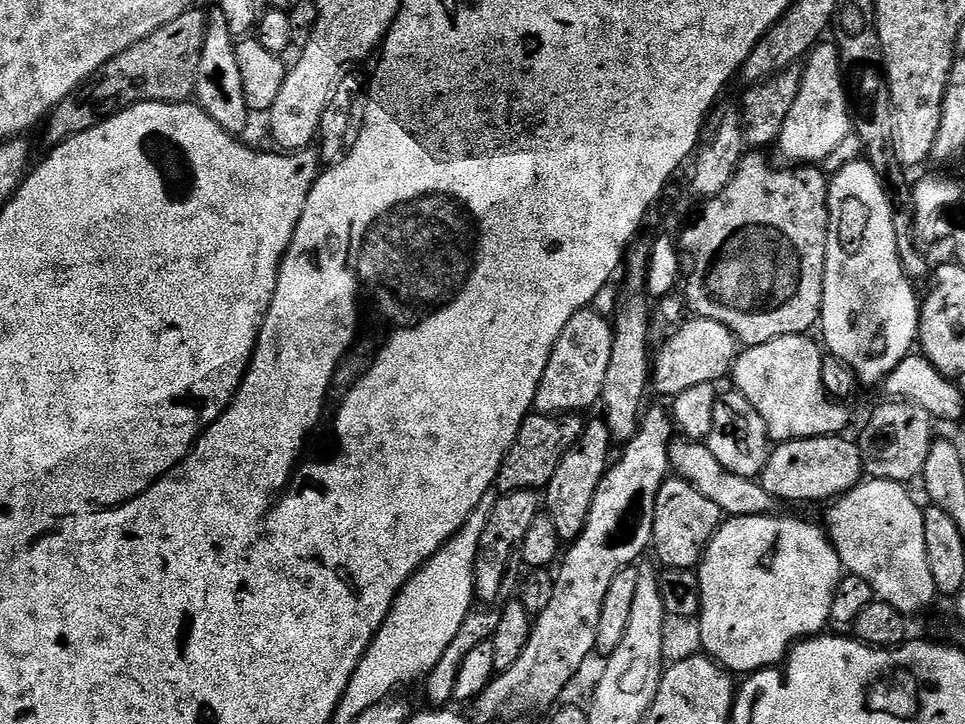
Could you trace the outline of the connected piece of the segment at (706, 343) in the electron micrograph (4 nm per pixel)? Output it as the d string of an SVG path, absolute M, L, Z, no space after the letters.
M688 318L669 332L672 333L668 341L657 352L655 349L650 364L650 384L658 395L675 398L682 394L682 390L690 390L690 386L716 384L733 371L738 355L738 341L733 332L722 326L722 322Z

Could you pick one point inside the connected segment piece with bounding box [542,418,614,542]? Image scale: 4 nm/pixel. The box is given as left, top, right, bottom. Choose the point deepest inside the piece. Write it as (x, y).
(566, 500)

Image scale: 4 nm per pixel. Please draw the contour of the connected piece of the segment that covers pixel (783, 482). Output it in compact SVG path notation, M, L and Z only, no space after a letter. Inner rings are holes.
M829 435L808 437L805 440L790 440L784 443L777 443L768 453L768 460L764 463L764 469L758 477L760 484L772 496L773 501L780 500L824 500L831 502L851 488L861 483L865 475L860 449L855 443L844 440L843 435Z

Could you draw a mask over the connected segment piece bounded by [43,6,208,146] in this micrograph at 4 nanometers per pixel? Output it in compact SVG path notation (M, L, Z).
M194 6L189 12L178 14L174 22L166 22L154 34L134 42L122 54L110 58L85 80L46 117L44 140L48 146L55 146L90 130L95 124L115 116L124 108L135 104L183 104L196 95L198 58L202 58L202 42L208 29L207 15Z

